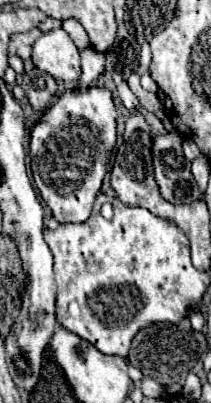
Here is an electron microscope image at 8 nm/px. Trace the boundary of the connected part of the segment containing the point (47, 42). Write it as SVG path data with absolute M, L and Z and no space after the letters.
M64 29L44 33L32 51L32 61L38 69L50 73L66 85L80 77L80 53Z

